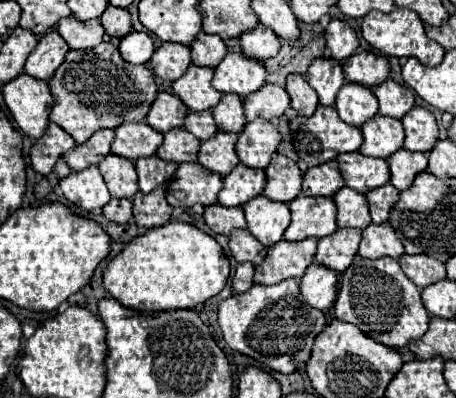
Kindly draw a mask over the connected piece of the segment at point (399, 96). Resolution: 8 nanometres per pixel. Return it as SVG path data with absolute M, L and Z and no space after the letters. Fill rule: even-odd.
M388 79L380 87L372 89L380 101L380 115L402 119L414 107L414 93L412 89L398 85L396 81Z

